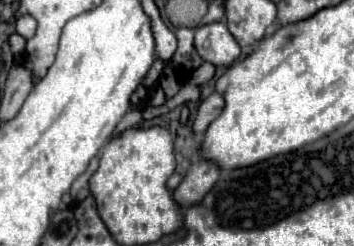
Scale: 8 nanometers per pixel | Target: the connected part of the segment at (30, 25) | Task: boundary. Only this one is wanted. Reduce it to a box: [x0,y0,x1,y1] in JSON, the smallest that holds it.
[17,16,37,38]

